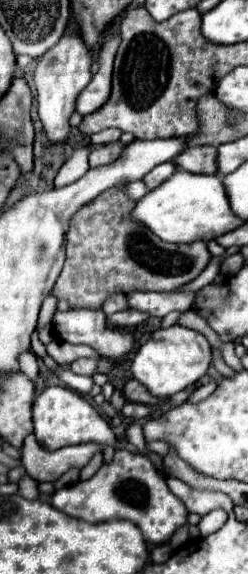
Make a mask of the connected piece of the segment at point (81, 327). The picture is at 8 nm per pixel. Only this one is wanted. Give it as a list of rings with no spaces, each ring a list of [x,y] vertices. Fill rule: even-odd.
[[[55,310],[53,328],[57,336],[71,344],[87,344],[99,352],[99,356],[117,360],[133,348],[133,336],[129,332],[107,326],[103,310]]]

